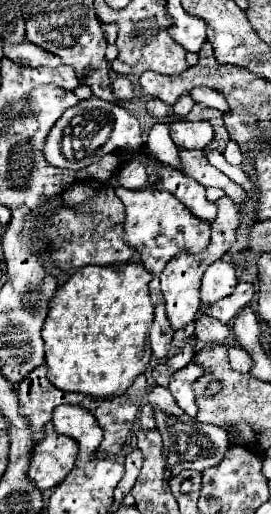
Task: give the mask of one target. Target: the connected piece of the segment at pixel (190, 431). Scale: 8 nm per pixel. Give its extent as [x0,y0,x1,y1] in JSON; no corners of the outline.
[146,388,230,476]

